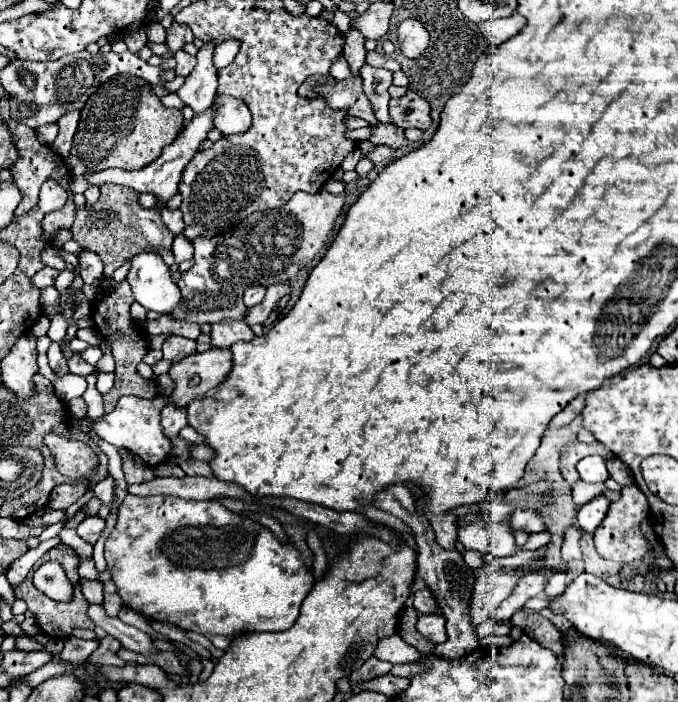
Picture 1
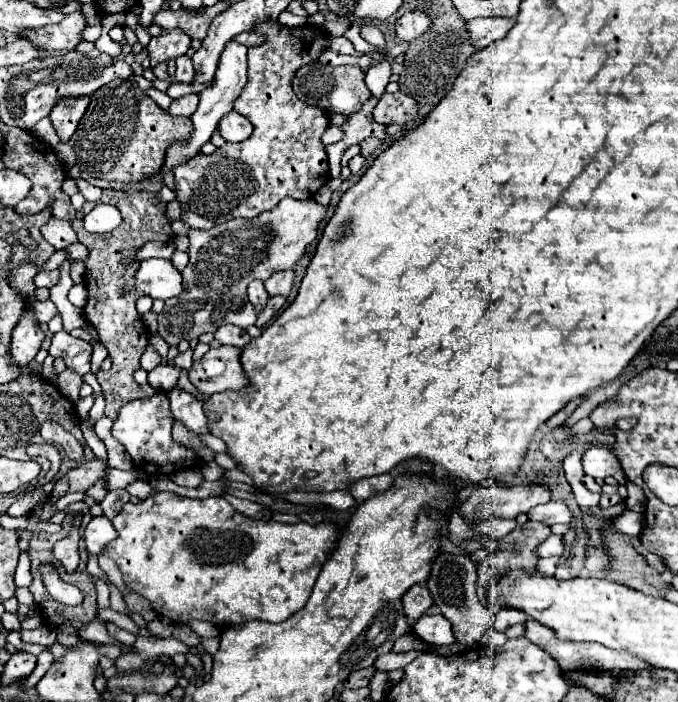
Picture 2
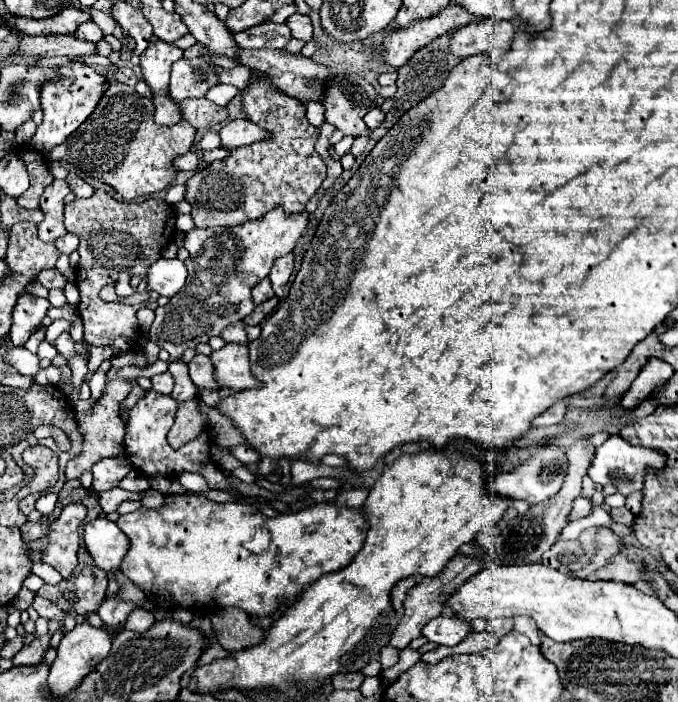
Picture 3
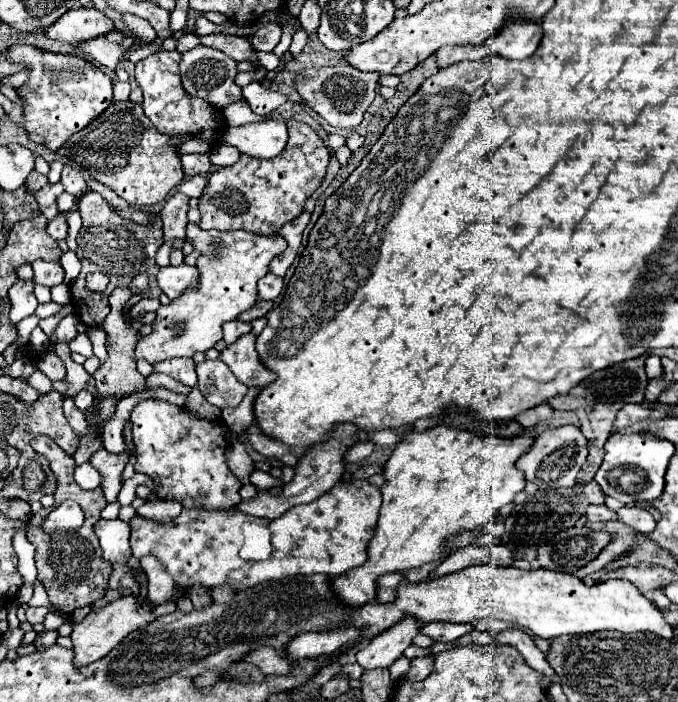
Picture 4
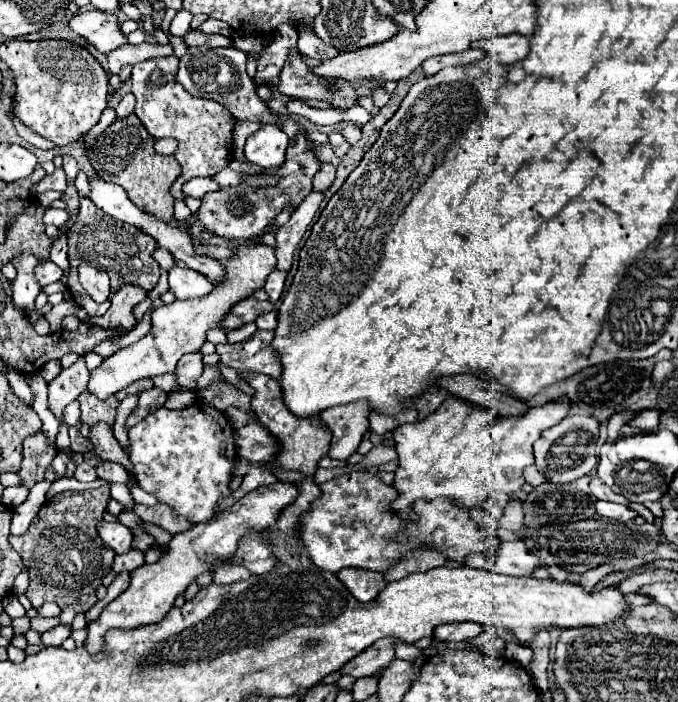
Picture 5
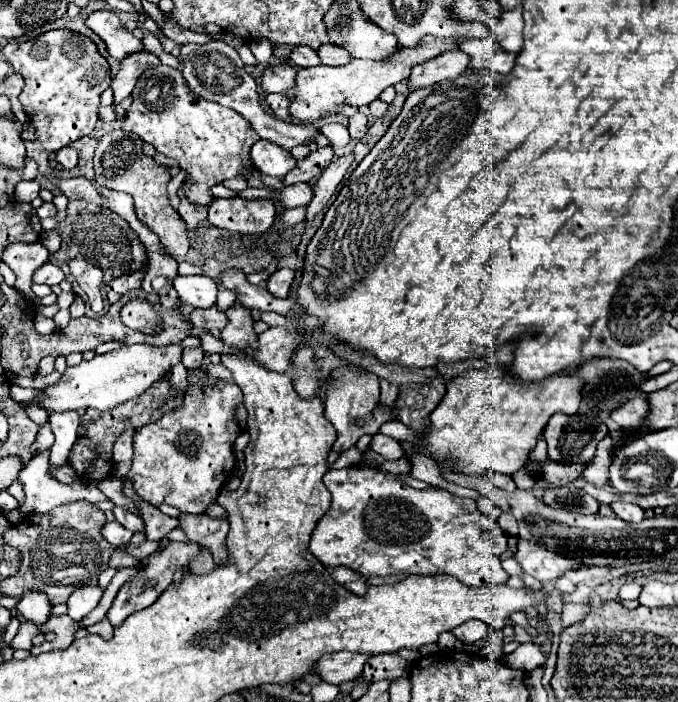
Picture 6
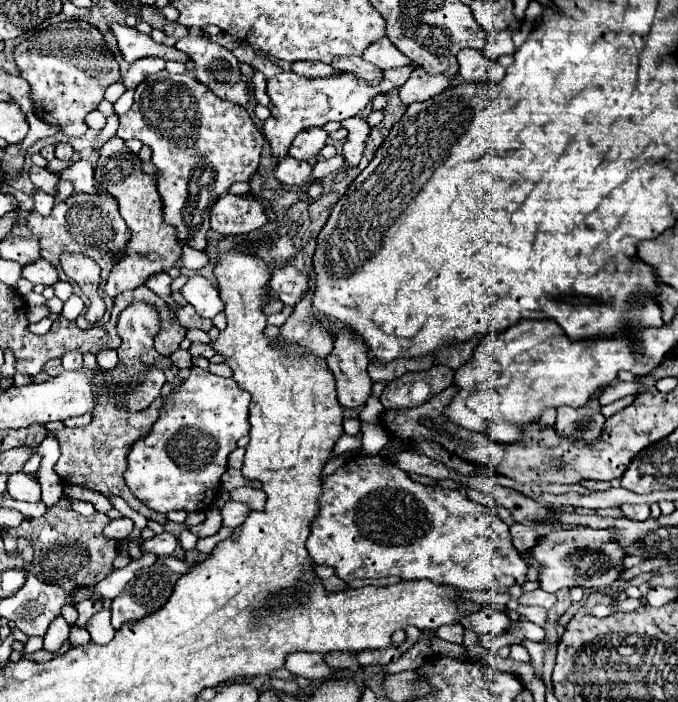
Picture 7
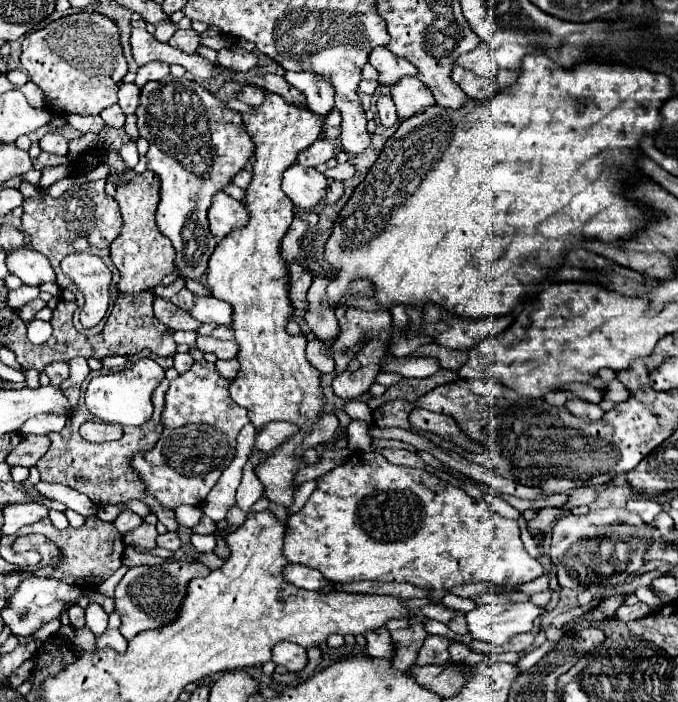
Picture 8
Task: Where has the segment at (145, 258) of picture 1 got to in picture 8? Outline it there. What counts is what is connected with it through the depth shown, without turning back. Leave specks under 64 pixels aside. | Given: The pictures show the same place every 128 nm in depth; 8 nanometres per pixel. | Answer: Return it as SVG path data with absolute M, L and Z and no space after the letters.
M194 296L194 308L190 310L190 314L204 322L204 324L224 324L228 326L228 320L232 320L232 308L228 306L228 302L218 300L216 296Z

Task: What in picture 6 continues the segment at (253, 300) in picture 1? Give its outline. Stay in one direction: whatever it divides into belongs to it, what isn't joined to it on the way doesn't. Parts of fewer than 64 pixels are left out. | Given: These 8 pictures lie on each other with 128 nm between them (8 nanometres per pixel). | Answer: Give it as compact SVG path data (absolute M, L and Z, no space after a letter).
M280 268L268 278L268 292L276 298L286 298L292 280L294 280L294 270Z

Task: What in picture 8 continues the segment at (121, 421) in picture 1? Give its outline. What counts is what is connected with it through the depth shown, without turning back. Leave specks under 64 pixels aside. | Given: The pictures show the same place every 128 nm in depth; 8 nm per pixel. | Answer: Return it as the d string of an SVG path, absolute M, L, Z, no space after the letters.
M194 362L194 366L180 374L176 380L170 382L170 388L166 392L164 412L162 412L162 424L164 424L164 436L156 442L156 446L148 452L136 452L132 458L132 468L136 470L138 478L144 482L144 492L154 496L164 508L178 508L182 504L190 506L202 506L208 492L218 482L222 470L230 464L234 458L234 446L238 432L250 422L248 410L238 406L228 396L228 384L230 380L218 376L212 362Z

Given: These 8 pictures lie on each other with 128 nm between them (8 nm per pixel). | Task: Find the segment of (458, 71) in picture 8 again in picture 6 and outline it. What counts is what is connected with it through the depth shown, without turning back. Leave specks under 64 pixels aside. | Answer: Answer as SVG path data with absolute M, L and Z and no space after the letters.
M468 38L460 44L460 50L466 52L472 58L470 68L488 68L498 74L508 74L516 62L514 52L508 52L500 48L498 44L492 44L492 40L480 40L480 38Z

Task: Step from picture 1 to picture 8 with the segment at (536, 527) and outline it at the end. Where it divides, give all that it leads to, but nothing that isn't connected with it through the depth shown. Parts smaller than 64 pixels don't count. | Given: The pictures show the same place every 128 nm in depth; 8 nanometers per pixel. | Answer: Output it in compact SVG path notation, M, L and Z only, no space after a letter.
M628 500L626 508L628 508L630 512L640 514L640 518L642 518L644 522L652 522L652 520L656 518L656 514L660 512L660 506L658 506L656 502L652 502L652 500Z

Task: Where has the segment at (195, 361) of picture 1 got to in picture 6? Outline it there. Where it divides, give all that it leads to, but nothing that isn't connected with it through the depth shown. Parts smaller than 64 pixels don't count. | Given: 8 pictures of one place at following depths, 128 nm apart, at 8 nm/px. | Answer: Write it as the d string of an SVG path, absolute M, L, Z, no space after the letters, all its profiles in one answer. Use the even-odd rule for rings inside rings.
M268 328L258 336L258 348L252 350L252 358L272 370L272 372L290 372L290 358L292 352L298 348L300 336L294 332L288 332L286 328ZM202 334L202 350L206 352L206 354L236 354L238 350L236 348L232 348L232 346L224 346L222 344L222 340L220 338L214 338L212 334Z

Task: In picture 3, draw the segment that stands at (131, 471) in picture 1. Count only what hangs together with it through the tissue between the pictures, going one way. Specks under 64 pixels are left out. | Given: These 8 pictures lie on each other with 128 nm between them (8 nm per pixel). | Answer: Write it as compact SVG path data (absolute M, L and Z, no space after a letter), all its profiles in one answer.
M144 490L144 492L140 492L140 496L142 496L142 506L144 508L160 508L160 504L164 502L164 496L162 496L162 492L158 492L158 490Z

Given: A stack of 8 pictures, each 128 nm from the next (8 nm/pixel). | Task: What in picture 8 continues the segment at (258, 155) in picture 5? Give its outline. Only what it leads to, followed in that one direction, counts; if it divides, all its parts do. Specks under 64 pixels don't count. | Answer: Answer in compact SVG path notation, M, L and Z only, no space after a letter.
M294 162L284 172L282 190L298 208L308 210L318 202L322 202L326 190L326 178L318 170L304 168L298 162Z

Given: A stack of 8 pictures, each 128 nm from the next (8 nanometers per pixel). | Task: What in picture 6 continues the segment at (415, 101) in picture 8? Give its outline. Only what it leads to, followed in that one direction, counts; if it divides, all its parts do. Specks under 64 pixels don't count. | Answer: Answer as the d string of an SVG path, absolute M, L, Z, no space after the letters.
M462 50L440 54L424 64L416 64L410 74L410 90L426 88L428 84L436 84L442 80L452 80L460 76L470 64L470 56Z

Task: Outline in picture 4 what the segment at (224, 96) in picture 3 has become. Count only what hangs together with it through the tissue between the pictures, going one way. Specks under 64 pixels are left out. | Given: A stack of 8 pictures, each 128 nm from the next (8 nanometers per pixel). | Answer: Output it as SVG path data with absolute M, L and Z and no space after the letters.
M255 81L244 88L242 94L257 115L267 115L288 101L283 94L265 89Z

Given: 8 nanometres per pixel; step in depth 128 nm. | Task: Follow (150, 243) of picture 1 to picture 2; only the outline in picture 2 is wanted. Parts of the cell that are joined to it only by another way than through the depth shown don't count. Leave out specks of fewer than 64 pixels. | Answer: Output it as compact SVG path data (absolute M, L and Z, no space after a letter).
M104 190L100 202L120 208L122 224L118 228L114 228L112 232L108 232L104 236L90 234L84 230L82 220L78 220L78 218L72 220L72 228L78 234L78 242L82 242L90 250L88 264L86 264L86 276L84 276L84 282L88 286L88 302L84 306L84 316L98 330L98 336L100 336L98 340L100 340L100 344L104 344L108 348L108 354L112 358L112 368L108 372L98 372L96 378L98 378L98 382L102 386L102 394L106 398L104 414L114 420L120 406L126 404L128 400L148 398L148 396L156 394L156 388L152 388L148 382L138 384L132 378L134 370L140 368L140 356L144 354L144 350L148 346L148 330L134 306L138 300L138 296L134 296L136 264L132 268L122 268L120 260L130 256L144 242L152 242L152 240L170 242L170 240L174 240L174 234L172 234L170 222L164 218L166 204L160 202L154 196L154 192L148 192L148 190L132 190L132 192Z

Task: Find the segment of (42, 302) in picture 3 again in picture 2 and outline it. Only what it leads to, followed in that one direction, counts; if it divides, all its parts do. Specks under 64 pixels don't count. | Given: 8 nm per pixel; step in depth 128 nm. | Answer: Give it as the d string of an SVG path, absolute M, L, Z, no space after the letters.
M28 310L24 314L24 320L20 320L20 324L16 324L14 332L12 332L12 346L10 346L10 360L14 366L28 370L30 362L34 360L34 356L40 350L40 344L44 340L44 332L40 330L36 316L32 310Z

